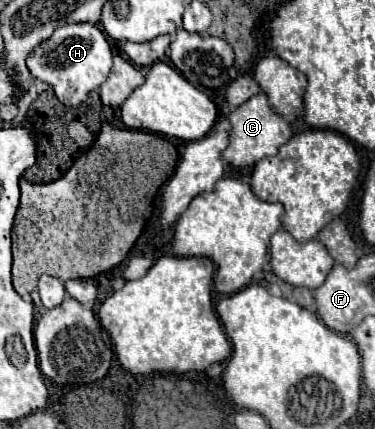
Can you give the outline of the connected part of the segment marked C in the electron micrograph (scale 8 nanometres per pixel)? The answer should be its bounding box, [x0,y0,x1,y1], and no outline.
[224,92,294,166]

